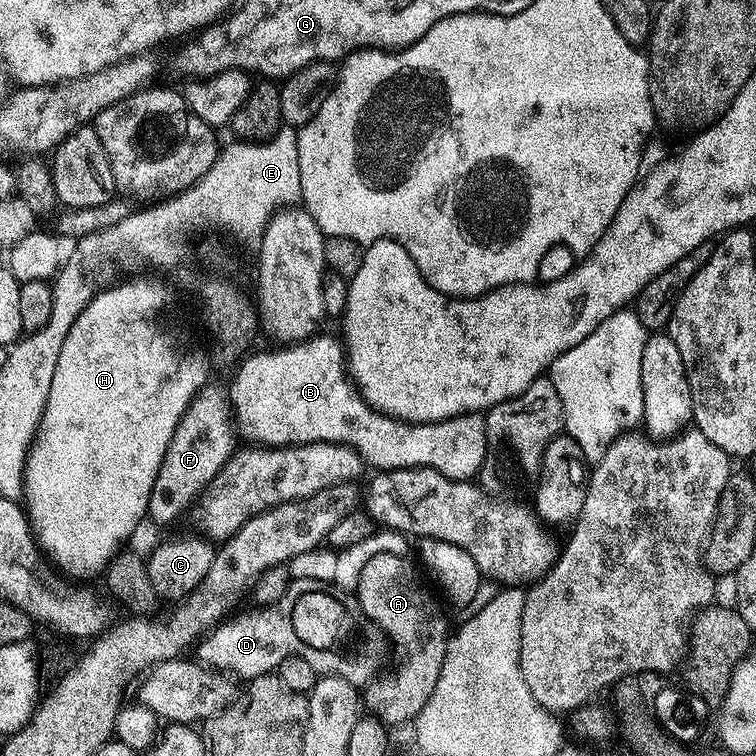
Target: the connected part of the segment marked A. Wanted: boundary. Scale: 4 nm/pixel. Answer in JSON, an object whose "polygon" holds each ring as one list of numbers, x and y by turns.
{"polygon":[[378,554,362,566,354,596,368,620,373,620,396,647,396,669,381,671,363,689,362,704,381,725,415,721,434,692,446,657,450,629,436,600,424,589,414,565,404,556]]}

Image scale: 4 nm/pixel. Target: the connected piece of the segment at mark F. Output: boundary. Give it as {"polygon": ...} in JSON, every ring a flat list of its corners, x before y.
{"polygon":[[206,386,197,393,195,399,189,404,184,417,178,422,174,434,170,438,170,446,166,446,166,454,162,458,162,466,158,470,158,478,154,478,154,486,150,490,148,503,149,521,156,524,172,524,196,499,205,495,209,482,224,468,224,463,234,454,232,436,234,437,234,417,230,411,230,396,227,391,220,388]]}

